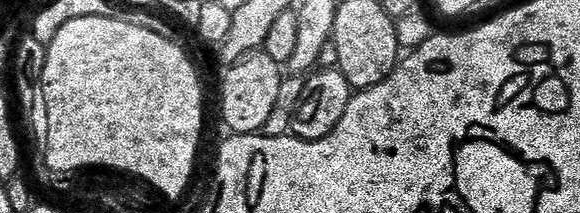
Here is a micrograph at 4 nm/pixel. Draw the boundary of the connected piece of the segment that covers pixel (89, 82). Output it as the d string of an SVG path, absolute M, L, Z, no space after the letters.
M77 18L61 26L61 30L57 30L57 38L53 38L53 42L47 45L41 106L51 112L51 149L47 152L47 160L51 160L55 168L79 168L79 164L115 164L115 168L131 168L131 172L139 172L139 176L155 180L155 184L159 184L159 188L163 188L163 192L170 196L179 196L180 190L192 187L195 155L199 152L199 139L203 136L203 88L199 85L199 72L194 62L173 41L154 32L151 26L117 22L113 18Z

